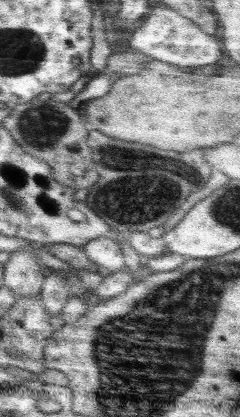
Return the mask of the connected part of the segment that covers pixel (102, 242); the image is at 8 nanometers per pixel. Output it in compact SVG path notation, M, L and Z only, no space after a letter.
M96 237L84 243L82 248L86 257L96 262L105 272L118 272L126 269L120 244L108 237Z

